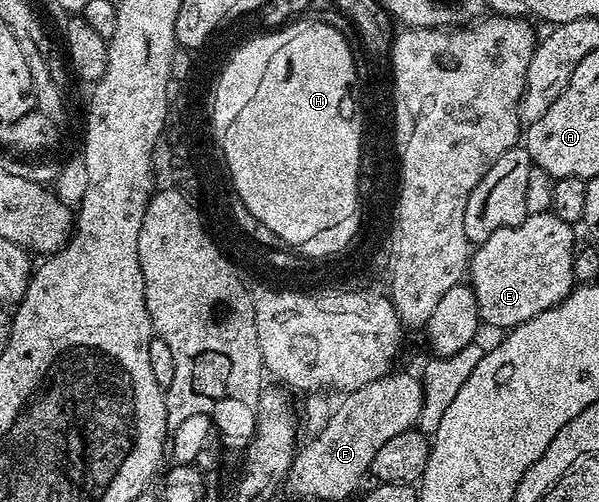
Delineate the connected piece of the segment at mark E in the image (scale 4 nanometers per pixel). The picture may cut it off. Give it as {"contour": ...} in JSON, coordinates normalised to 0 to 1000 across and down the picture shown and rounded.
{"contour":[[[918,420],[888,424],[863,452],[823,460],[796,490],[783,514],[783,566],[796,588],[801,641],[851,659],[940,602],[963,566],[957,540],[960,462]]]}

